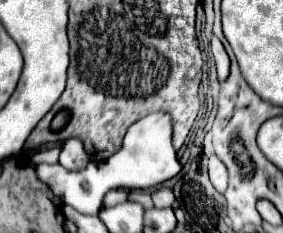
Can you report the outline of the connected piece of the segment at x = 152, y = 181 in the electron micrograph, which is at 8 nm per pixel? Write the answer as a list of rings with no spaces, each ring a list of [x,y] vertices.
[[[155,112],[141,118],[127,130],[121,150],[115,152],[109,160],[91,162],[87,168],[79,172],[65,170],[65,168],[57,170],[55,166],[49,166],[49,170],[37,170],[37,172],[43,178],[43,182],[53,190],[53,194],[63,200],[63,204],[83,214],[99,214],[103,196],[109,190],[117,190],[117,188],[145,190],[173,178],[175,174],[179,174],[179,170],[181,170],[181,164],[171,144],[171,116],[163,112]]]

